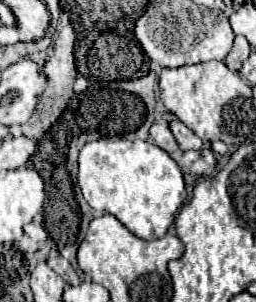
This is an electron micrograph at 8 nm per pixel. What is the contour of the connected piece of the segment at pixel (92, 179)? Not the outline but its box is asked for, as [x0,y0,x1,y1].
[76,72,187,241]

